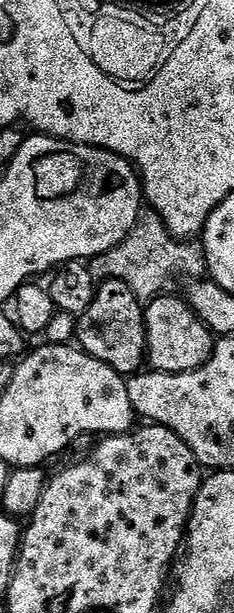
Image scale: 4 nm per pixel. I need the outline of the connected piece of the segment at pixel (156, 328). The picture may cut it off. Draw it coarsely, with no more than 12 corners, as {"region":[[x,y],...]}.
{"region":[[180,295],[145,308],[147,364],[190,372],[213,356],[213,331]]}

